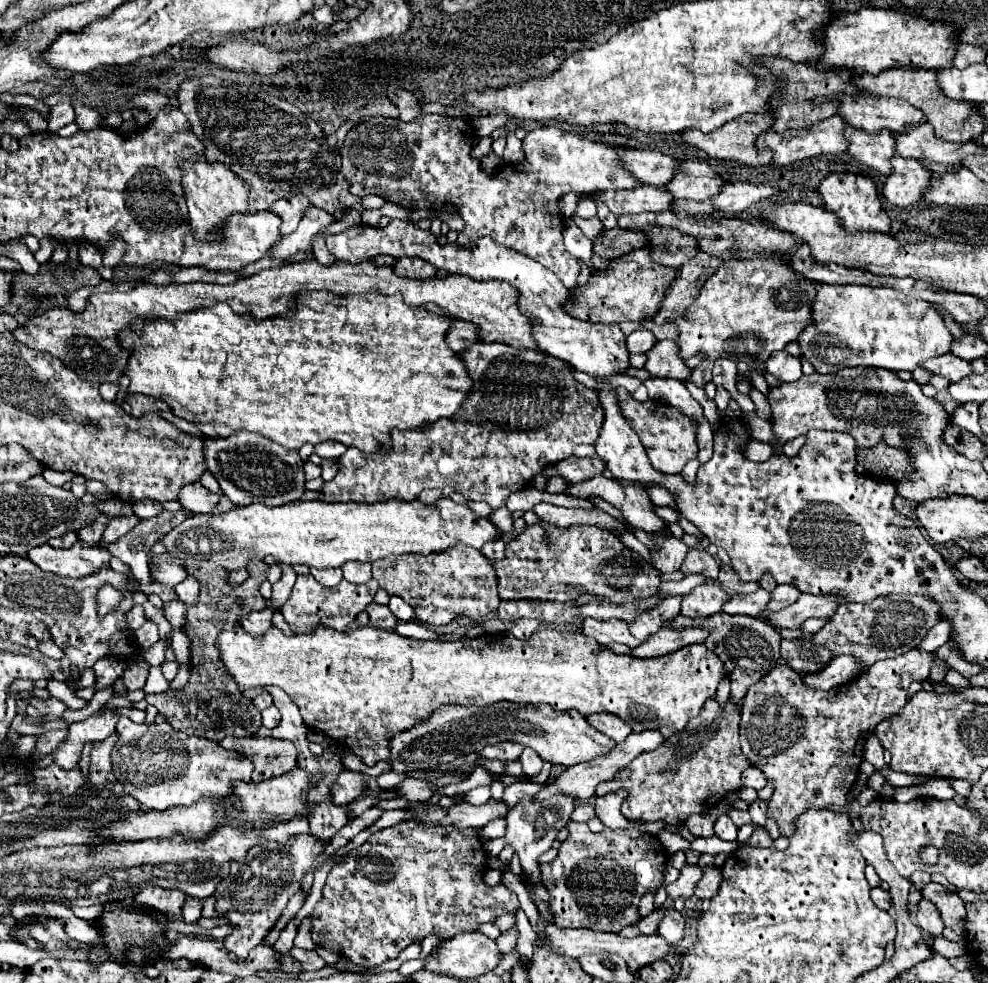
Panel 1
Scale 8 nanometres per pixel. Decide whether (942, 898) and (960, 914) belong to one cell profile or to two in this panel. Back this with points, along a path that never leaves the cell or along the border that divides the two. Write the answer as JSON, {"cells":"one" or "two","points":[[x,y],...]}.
{"cells":"one","points":[[949,910]]}

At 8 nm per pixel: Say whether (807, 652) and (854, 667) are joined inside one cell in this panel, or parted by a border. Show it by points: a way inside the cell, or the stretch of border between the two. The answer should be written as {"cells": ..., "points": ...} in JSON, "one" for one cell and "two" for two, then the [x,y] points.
{"cells":"two","points":[[804,675],[820,672],[823,668],[826,668],[830,664],[830,661],[833,661],[835,659],[835,656]]}

